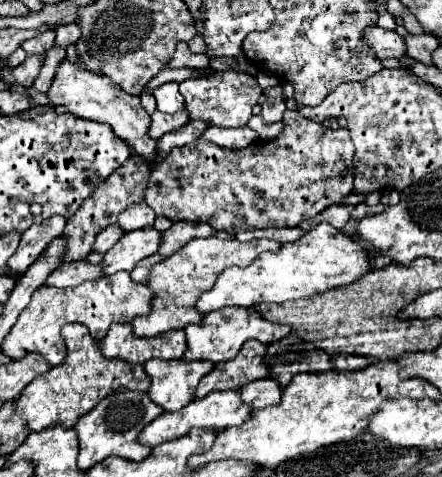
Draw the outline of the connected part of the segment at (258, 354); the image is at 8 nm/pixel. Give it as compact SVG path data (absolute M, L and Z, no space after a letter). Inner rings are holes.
M248 340L234 360L218 364L210 374L206 374L200 380L196 388L196 398L204 398L212 390L234 390L254 380L268 378L270 368L264 362L264 356L266 356L266 344L258 340Z

